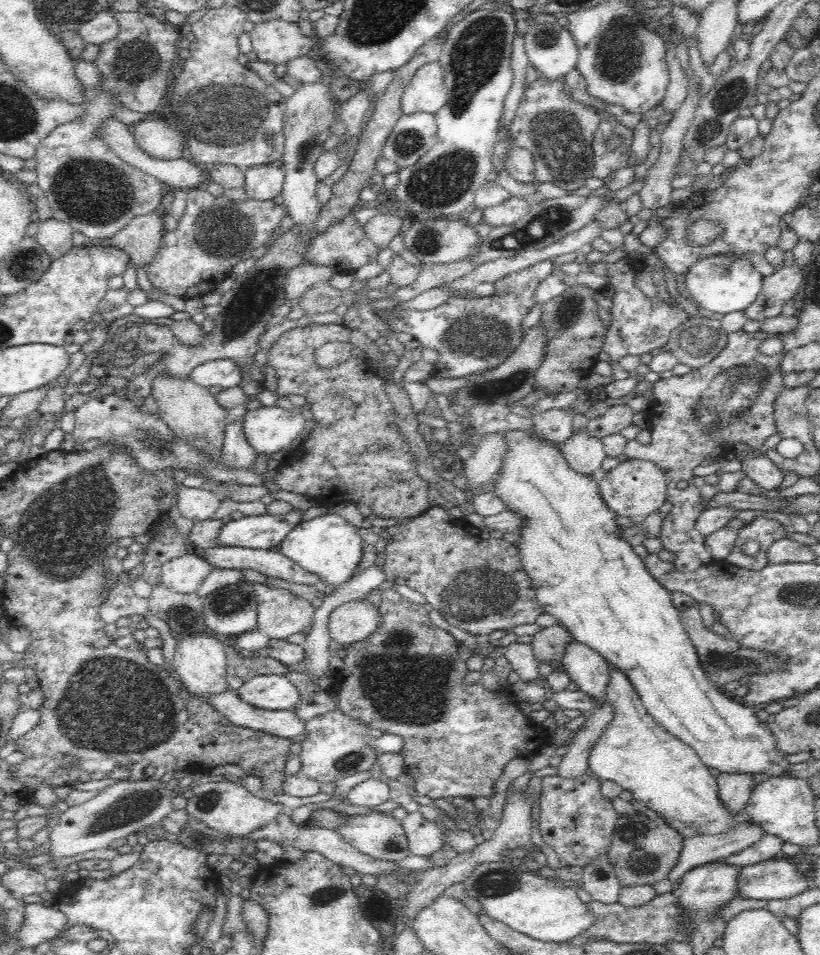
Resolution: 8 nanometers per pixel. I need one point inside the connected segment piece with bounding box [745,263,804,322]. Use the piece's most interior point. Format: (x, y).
(780, 287)

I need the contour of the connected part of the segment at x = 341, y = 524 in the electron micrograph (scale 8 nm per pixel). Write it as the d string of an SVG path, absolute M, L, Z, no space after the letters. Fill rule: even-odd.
M326 513L312 519L302 521L281 542L280 552L304 569L314 574L326 586L343 585L356 574L362 562L364 541L357 534L358 529L343 517Z

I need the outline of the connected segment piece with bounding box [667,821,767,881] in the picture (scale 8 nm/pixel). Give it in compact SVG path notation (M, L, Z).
M752 821L736 823L727 833L696 835L685 839L676 864L668 873L668 880L678 880L685 872L720 858L725 859L758 842L767 832Z

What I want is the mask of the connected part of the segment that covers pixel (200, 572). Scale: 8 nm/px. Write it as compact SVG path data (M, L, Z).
M190 551L162 566L161 583L172 592L192 594L206 580L213 568Z

